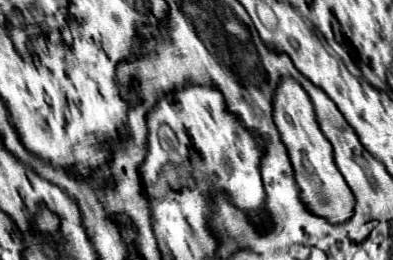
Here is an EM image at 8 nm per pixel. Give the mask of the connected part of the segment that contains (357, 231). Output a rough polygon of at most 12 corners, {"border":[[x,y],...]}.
{"border":[[373,220],[361,226],[349,226],[349,238],[355,244],[365,242],[369,232],[377,226]]}

